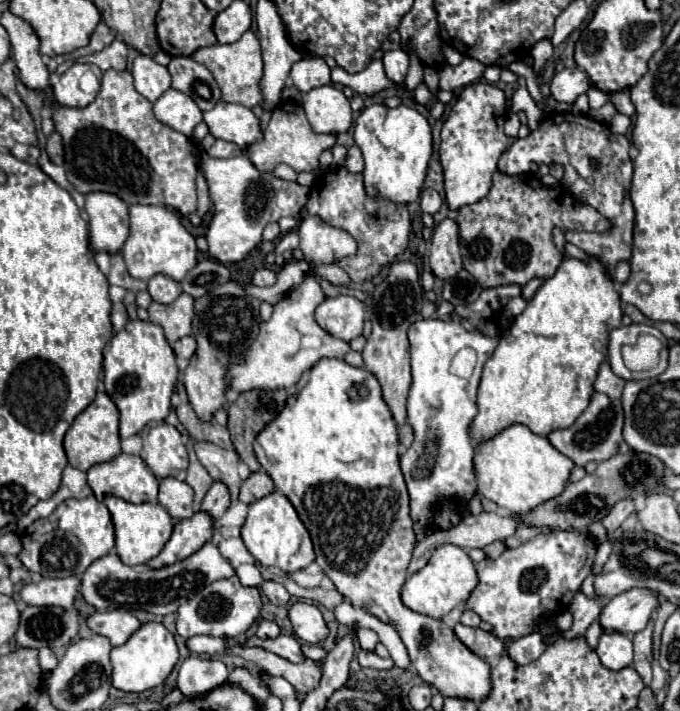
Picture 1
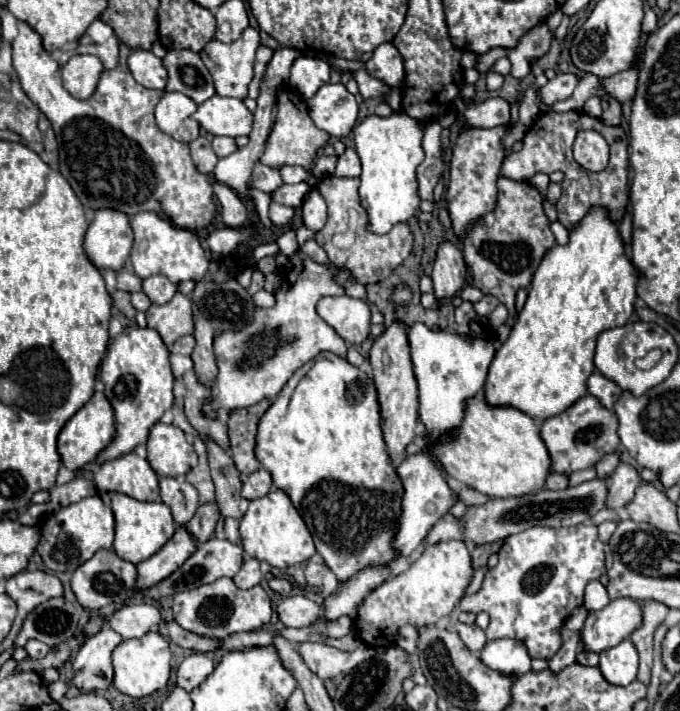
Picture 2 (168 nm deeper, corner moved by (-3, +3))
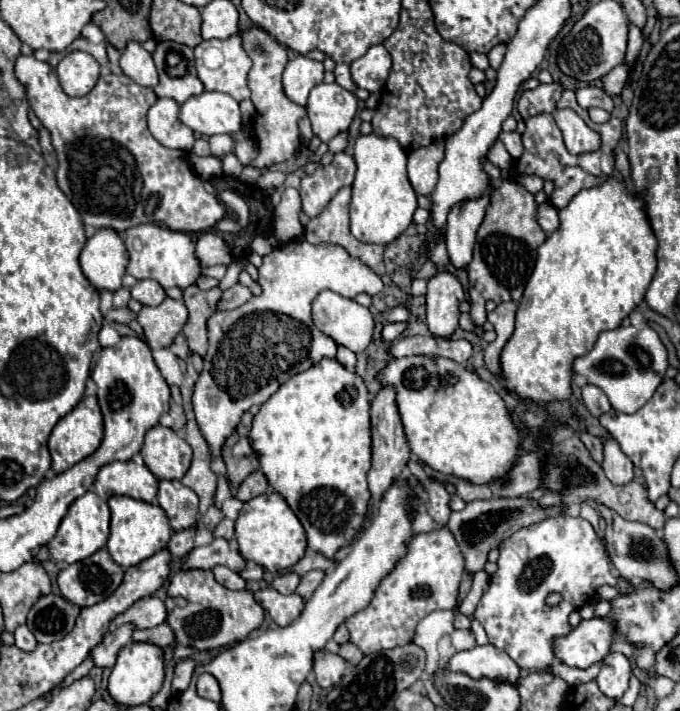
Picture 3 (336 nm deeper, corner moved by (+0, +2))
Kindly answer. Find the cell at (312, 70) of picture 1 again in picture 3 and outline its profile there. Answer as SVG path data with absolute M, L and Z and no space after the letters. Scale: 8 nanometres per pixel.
M297 55L283 71L283 93L297 105L305 105L309 91L323 81L323 63Z

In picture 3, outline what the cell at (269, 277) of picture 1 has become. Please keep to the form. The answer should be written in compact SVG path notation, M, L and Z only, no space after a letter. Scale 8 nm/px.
M235 283L227 291L223 291L223 297L219 299L219 311L235 309L235 307L247 303L249 299L251 299L251 291L247 287L243 287L241 283Z

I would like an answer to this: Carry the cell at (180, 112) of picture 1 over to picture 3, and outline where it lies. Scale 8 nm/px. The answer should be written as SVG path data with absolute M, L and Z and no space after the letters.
M157 99L157 103L147 113L147 123L151 135L169 149L191 151L193 149L193 131L177 119L179 105L173 99Z

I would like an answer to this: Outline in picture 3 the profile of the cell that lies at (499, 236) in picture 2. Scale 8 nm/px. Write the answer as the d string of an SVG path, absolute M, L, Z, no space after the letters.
M503 181L503 185L491 193L485 219L477 231L473 261L467 267L471 283L471 317L475 317L475 321L477 315L485 315L485 301L519 303L523 297L523 289L535 267L537 247L545 241L545 233L537 225L535 213L537 203L533 195L517 181Z

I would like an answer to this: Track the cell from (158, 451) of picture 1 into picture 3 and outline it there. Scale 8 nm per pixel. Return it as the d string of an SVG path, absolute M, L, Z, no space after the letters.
M163 425L147 431L141 455L157 479L181 479L191 465L189 443Z

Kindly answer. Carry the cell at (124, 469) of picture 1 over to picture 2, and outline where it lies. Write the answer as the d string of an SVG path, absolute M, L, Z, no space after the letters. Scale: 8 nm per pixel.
M134 452L106 460L94 468L94 484L98 492L122 492L130 498L148 502L160 500L158 476L146 458Z

